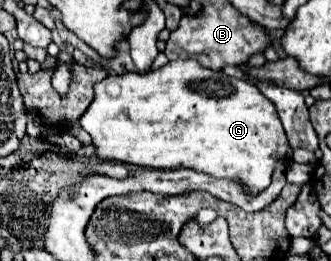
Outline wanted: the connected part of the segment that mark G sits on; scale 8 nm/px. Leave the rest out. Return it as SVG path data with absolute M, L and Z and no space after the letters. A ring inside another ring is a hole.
M177 59L177 61L167 63L161 69L147 71L147 73L109 75L103 81L99 81L97 85L93 85L93 89L95 89L95 99L93 99L91 107L83 113L81 127L93 137L93 145L95 145L101 159L113 159L113 161L121 161L121 163L129 163L129 165L137 165L137 167L147 167L147 169L181 169L181 167L195 169L195 171L213 175L217 179L233 179L233 181L241 183L245 193L249 193L249 195L257 195L257 193L265 191L271 185L273 169L277 167L279 161L283 161L285 167L289 167L291 161L293 161L293 149L287 141L287 135L285 135L285 129L279 121L275 105L253 83L247 83L247 81L229 77L225 73L217 73L213 69L207 69L203 65L197 65L197 61L193 61L193 59Z

